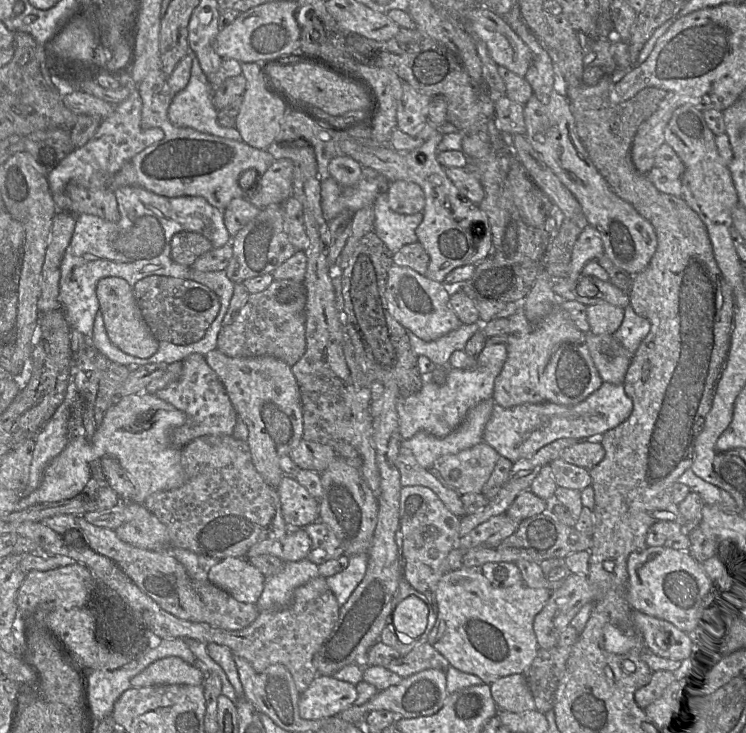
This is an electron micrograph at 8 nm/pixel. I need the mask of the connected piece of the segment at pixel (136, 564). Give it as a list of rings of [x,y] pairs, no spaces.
[[[56,515],[41,522],[62,536],[67,530],[75,529],[84,539],[83,546],[113,561],[161,609],[179,619],[204,622],[225,630],[242,630],[251,625],[258,616],[256,605],[238,602],[209,581],[191,578],[184,566],[172,555],[171,547],[159,551],[135,547],[122,541],[115,530],[95,526],[86,521],[83,515]]]

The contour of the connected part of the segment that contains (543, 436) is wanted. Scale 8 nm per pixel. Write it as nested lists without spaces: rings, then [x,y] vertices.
[[[607,382],[584,401],[573,406],[548,402],[504,408],[495,404],[485,427],[483,441],[499,455],[515,463],[533,457],[541,448],[558,439],[583,441],[599,438],[627,420],[632,410],[632,399],[625,393],[623,384]]]

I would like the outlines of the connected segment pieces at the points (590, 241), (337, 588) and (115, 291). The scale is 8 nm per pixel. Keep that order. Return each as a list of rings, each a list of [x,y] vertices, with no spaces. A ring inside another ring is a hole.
[[[588,224],[573,246],[568,278],[578,279],[584,265],[597,260],[603,253],[603,244],[598,232]]]
[[[368,553],[351,556],[345,570],[326,578],[327,585],[335,595],[340,606],[347,602],[363,580],[367,571],[368,559]]]
[[[104,277],[96,286],[99,310],[110,341],[123,352],[138,358],[149,358],[158,350],[159,341],[155,339],[142,317],[136,303],[133,288],[120,277]]]

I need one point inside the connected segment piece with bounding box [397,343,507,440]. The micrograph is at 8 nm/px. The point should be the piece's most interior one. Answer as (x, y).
(438, 410)

